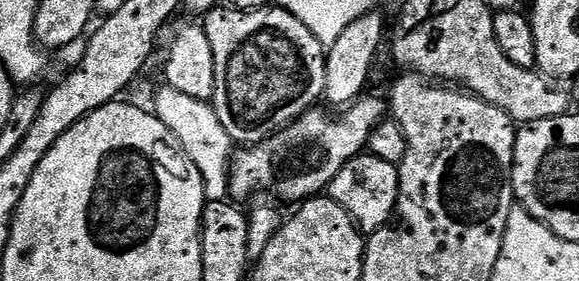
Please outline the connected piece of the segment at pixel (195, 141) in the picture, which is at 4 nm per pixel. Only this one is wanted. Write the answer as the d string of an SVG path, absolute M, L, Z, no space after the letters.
M170 87L155 97L153 112L156 117L177 135L185 155L197 163L197 171L201 171L203 180L203 195L208 202L227 201L231 188L231 159L233 156L233 142L229 131L221 127L221 119L217 119L214 104L197 99L189 99L189 95L181 95L181 91Z

